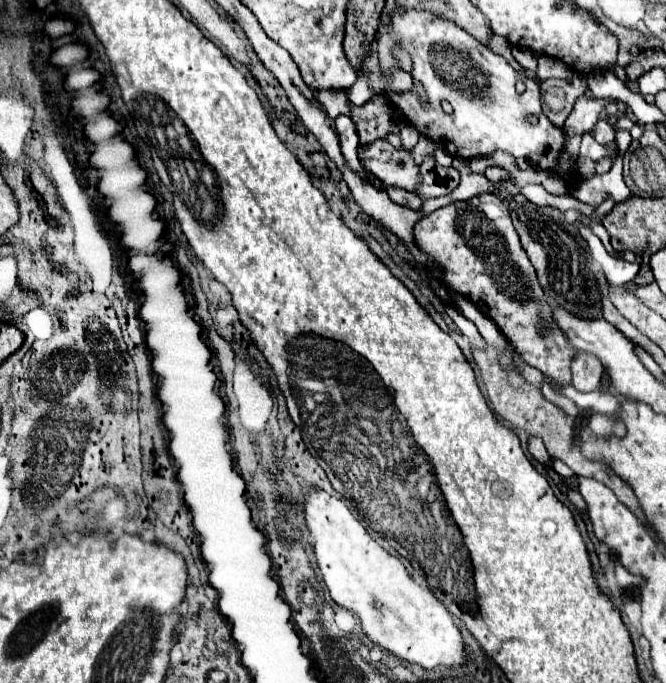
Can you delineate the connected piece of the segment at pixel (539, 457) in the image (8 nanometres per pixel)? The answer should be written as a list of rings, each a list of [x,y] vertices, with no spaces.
[[[531,436],[529,438],[529,442],[527,442],[527,448],[529,448],[529,452],[531,452],[531,456],[539,462],[539,464],[543,464],[543,466],[553,466],[553,458],[551,458],[551,454],[545,450],[545,446],[543,446],[543,442],[541,442],[541,438],[535,438],[535,436]]]

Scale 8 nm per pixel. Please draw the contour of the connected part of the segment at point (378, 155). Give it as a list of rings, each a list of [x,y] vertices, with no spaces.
[[[409,124],[403,126],[399,134],[403,150],[393,148],[387,140],[375,140],[371,144],[357,146],[357,156],[363,168],[383,184],[415,192],[415,186],[421,182],[421,178],[417,164],[409,156],[409,150],[419,142],[419,132]]]

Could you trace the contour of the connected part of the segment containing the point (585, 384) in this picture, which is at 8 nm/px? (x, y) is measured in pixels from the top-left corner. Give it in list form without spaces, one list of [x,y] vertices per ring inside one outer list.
[[[577,350],[575,358],[571,362],[571,370],[573,370],[573,386],[577,390],[589,392],[589,390],[595,390],[595,388],[601,386],[603,366],[591,354]]]

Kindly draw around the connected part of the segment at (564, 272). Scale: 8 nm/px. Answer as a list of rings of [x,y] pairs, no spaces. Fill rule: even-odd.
[[[517,194],[517,202],[509,202],[511,212],[515,204],[519,204],[519,220],[513,218],[513,226],[521,238],[523,250],[527,252],[547,298],[577,316],[601,318],[601,298],[593,278],[593,260],[587,258],[591,256],[589,248],[579,236],[577,228],[565,220],[559,208],[533,204],[523,194]]]

